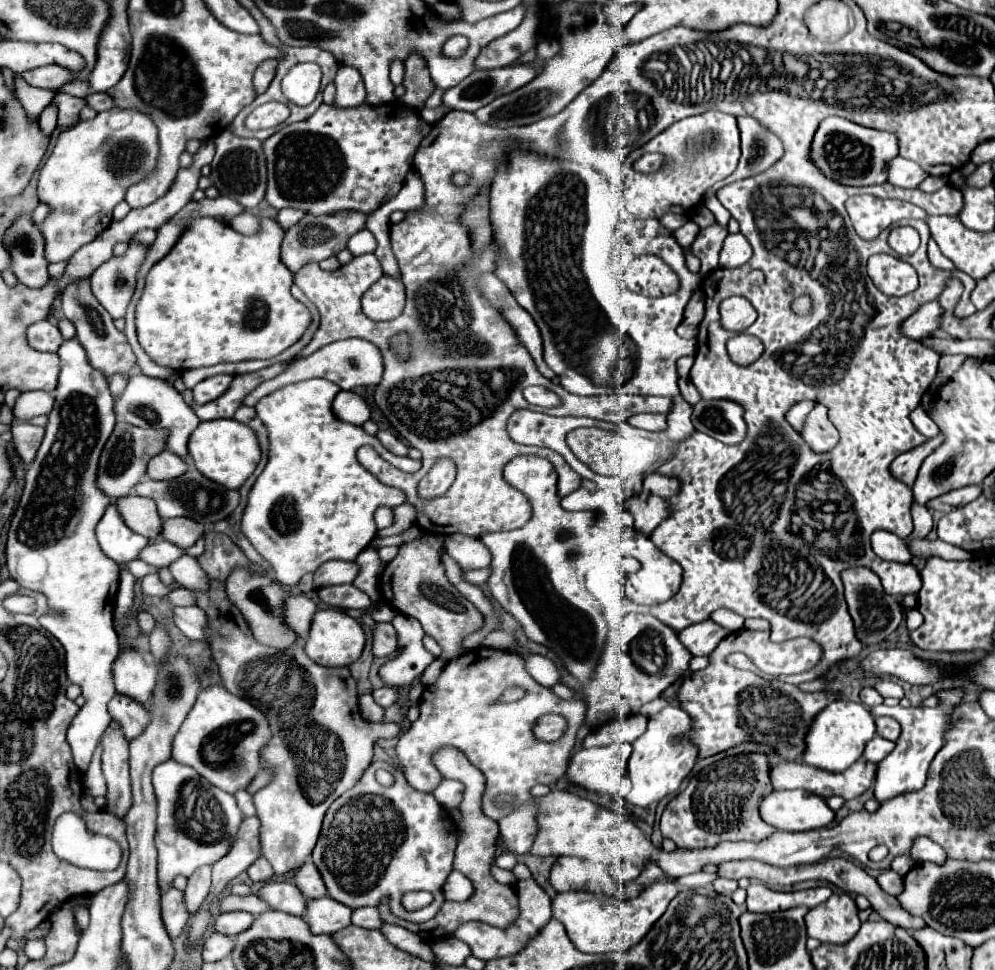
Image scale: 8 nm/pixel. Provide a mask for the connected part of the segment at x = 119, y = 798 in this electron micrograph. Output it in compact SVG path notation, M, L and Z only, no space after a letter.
M112 720L108 730L102 736L102 770L108 782L106 810L124 818L130 810L132 792L130 792L130 774L128 774L128 740L124 738L122 726Z

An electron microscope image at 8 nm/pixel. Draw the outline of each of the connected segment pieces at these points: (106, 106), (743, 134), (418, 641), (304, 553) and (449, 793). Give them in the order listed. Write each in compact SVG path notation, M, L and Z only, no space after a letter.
M90 94L90 98L86 98L86 102L96 110L96 112L104 112L114 108L114 100L108 94Z
M740 116L738 128L740 128L740 140L742 140L742 156L738 162L738 168L712 190L718 190L724 184L742 180L744 176L760 174L784 156L782 140L766 126L762 126L756 118Z
M396 614L392 626L398 634L398 654L382 664L378 676L386 686L410 686L432 664L434 656L422 644L424 630L416 618Z
M316 378L284 386L256 404L258 418L268 428L270 458L264 472L256 478L256 484L250 490L248 506L242 518L242 532L258 550L258 554L272 564L274 578L282 586L296 586L304 574L316 572L318 566L328 560L354 560L366 546L370 546L378 532L374 524L376 508L394 508L406 502L406 494L402 490L384 486L368 470L360 470L360 462L356 460L356 450L360 446L372 446L386 462L404 472L416 472L422 466L420 460L402 458L388 452L376 436L366 434L360 426L352 426L334 418L332 400L338 392L340 388L334 382Z
M442 780L434 790L434 796L444 810L456 810L464 796L464 784L458 780Z

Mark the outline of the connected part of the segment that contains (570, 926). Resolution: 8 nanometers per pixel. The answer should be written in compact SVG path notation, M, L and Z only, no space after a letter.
M660 884L646 888L634 900L616 900L610 896L596 896L590 892L566 892L552 900L552 916L564 924L572 944L586 954L626 952L636 946L654 926L654 922L666 912L672 898L679 893L676 884Z

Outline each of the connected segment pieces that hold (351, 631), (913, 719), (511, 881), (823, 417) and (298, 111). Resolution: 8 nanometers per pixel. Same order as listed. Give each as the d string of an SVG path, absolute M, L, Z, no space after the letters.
M326 608L326 610L316 612L308 638L306 638L306 644L304 644L306 654L316 664L326 666L326 668L350 666L352 662L356 662L360 658L362 648L364 648L364 630L354 618L350 618L348 614L344 614L342 610L336 610L336 608Z
M960 688L940 690L934 696L938 698L936 708L914 708L914 706L910 706L910 708L900 708L900 706L888 708L888 706L880 704L880 706L875 706L871 709L875 717L890 716L902 726L902 734L896 740L894 754L886 756L878 764L876 788L874 788L874 796L876 796L878 802L890 800L890 798L894 798L898 794L904 794L904 792L920 790L926 784L928 766L930 766L932 758L936 756L936 752L944 746L944 734L952 726L952 712L958 706L958 702L962 702L964 690L960 690Z
M495 863L491 867L491 874L494 874L494 878L498 878L500 884L506 884L506 886L514 886L516 884L514 874L508 872L508 870L500 870Z
M816 402L816 406L812 408L812 412L806 416L804 420L804 428L802 428L802 436L806 438L806 442L812 446L812 450L816 452L826 452L832 450L838 440L840 434L834 428L834 424L828 418L828 408L820 402Z
M316 96L316 100L310 106L296 106L296 104L288 104L292 114L288 116L288 120L284 124L292 124L292 122L300 122L304 118L310 118L314 114L314 110L322 104L322 96Z

